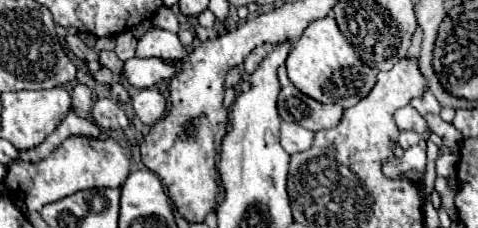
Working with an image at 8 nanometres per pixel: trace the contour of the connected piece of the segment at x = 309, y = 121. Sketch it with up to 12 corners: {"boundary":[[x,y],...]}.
{"boundary":[[297,87],[281,89],[293,119],[309,129],[335,127],[339,105],[323,105]]}

